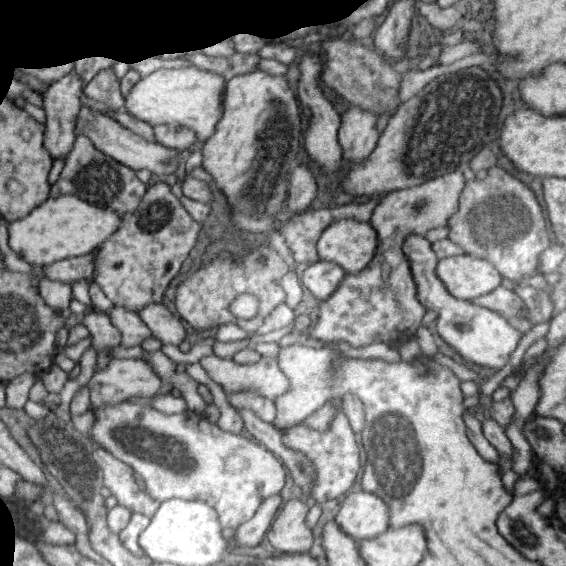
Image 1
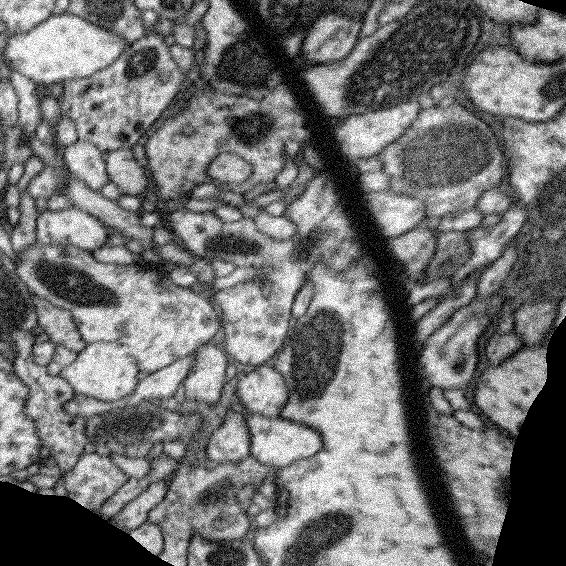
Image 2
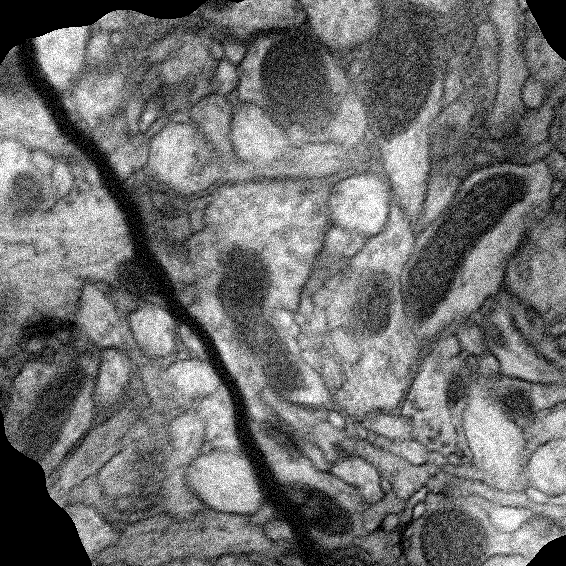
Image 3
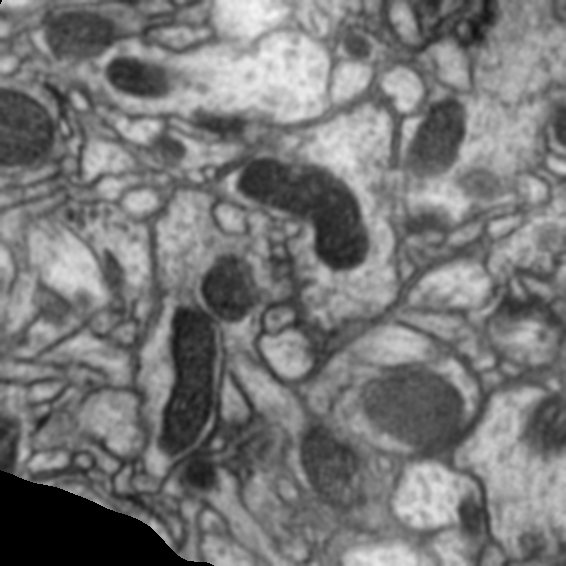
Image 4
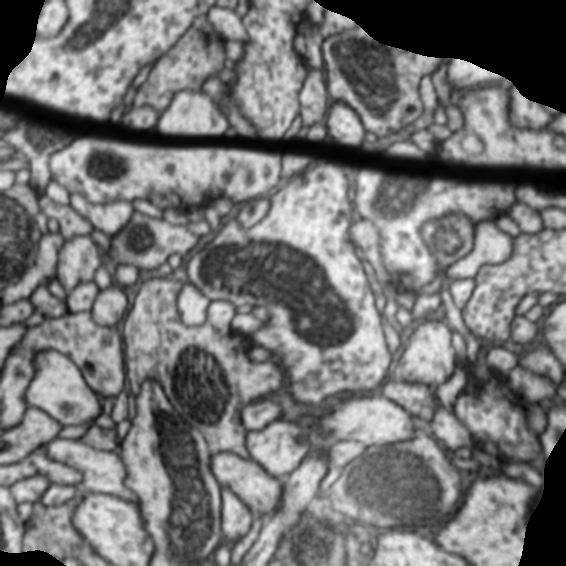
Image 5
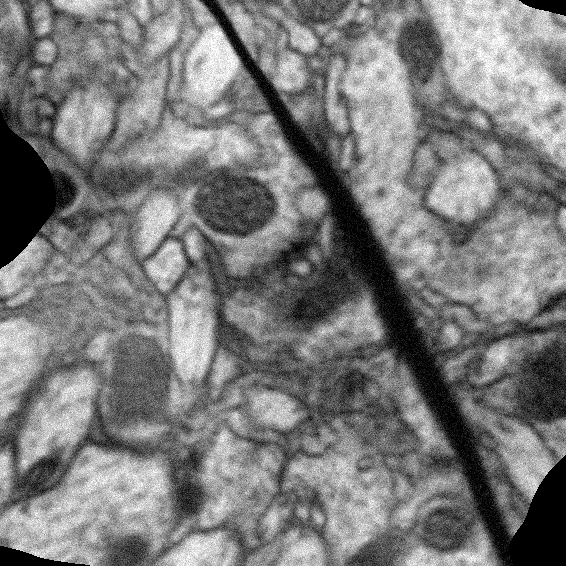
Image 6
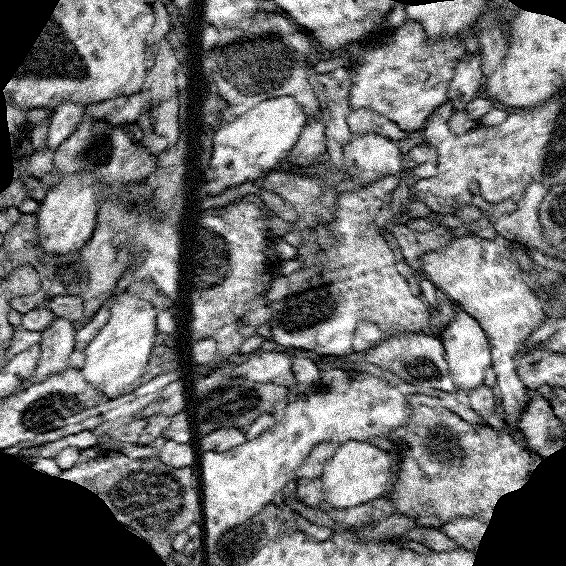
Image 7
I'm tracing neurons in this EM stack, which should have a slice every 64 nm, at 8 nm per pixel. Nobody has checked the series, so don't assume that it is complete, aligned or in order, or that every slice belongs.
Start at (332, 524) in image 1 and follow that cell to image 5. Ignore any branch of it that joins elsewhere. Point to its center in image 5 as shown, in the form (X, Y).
(344, 125)

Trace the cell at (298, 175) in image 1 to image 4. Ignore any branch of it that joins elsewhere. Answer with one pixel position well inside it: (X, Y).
(234, 409)

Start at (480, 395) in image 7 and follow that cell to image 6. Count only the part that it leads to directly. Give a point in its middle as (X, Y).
(450, 336)

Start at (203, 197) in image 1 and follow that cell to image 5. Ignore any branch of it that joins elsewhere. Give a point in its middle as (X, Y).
(98, 437)

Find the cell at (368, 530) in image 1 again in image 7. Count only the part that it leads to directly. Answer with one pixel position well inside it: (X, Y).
(467, 351)

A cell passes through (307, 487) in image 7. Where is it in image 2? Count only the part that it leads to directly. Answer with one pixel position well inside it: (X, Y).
(64, 358)

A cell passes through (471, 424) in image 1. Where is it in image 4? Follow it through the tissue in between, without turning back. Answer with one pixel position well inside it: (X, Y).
(464, 235)

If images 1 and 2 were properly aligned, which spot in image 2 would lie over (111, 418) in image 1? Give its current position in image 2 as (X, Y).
(52, 265)

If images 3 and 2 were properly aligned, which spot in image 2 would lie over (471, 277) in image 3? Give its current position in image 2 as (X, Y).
(231, 22)

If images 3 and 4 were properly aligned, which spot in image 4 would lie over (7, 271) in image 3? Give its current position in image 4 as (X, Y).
(532, 60)

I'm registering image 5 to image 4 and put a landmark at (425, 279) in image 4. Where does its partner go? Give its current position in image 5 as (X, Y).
(407, 352)

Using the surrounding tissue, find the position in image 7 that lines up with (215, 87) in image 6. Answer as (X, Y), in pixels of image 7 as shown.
(140, 336)

